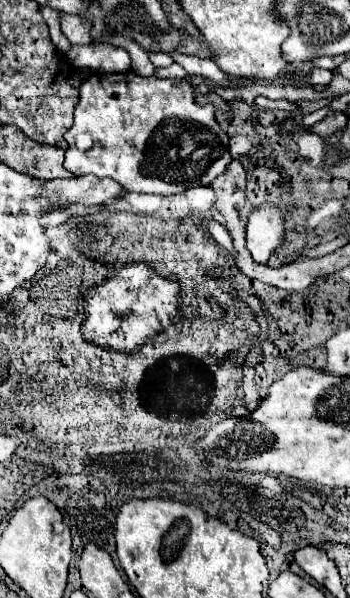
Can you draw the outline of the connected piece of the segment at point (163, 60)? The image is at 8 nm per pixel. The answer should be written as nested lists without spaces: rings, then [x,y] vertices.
[[[149,51],[148,55],[150,61],[157,68],[165,68],[173,64],[173,59],[171,58],[171,56],[164,52]]]

